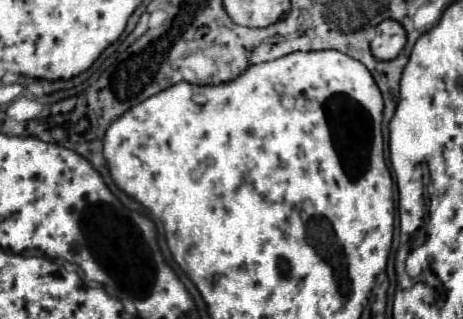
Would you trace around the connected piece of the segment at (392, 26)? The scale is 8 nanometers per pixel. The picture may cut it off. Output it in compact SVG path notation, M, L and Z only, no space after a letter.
M385 20L377 26L377 34L371 42L371 52L377 60L391 60L401 54L405 46L405 30L395 20Z

